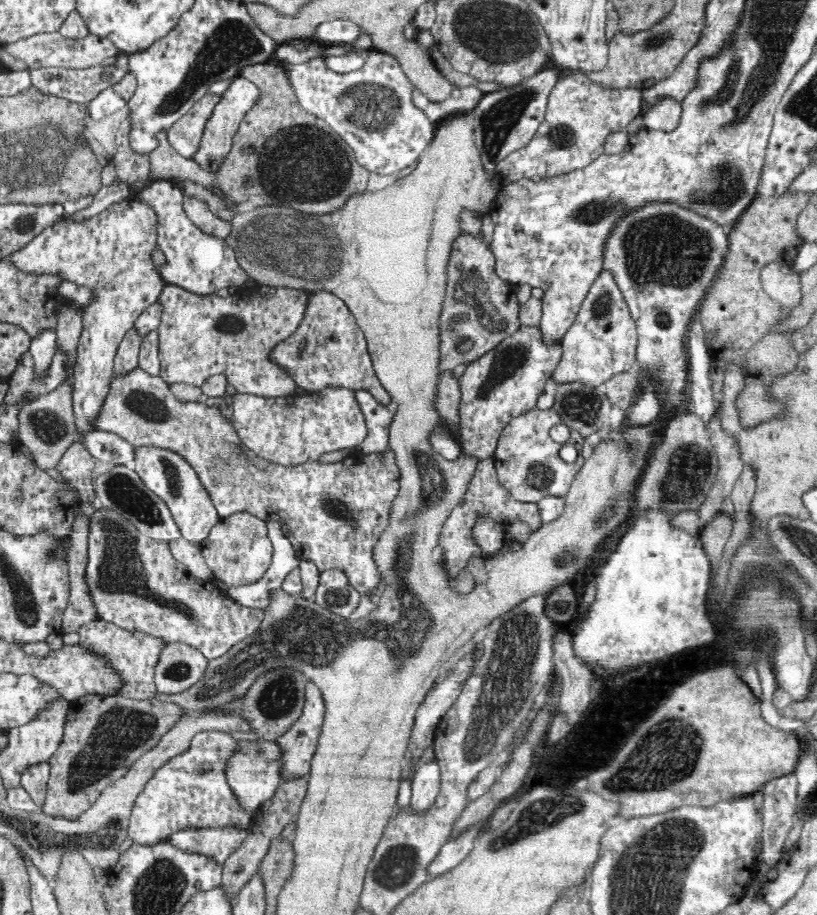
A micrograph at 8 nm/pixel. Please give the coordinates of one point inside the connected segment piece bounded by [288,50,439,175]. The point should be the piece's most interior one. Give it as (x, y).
(371, 108)

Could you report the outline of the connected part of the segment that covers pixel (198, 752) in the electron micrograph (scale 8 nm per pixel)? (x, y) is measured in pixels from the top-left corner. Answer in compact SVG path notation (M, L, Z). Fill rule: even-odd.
M206 730L196 733L191 740L188 751L170 758L166 764L155 770L146 780L146 786L135 799L135 806L131 811L130 823L127 828L127 839L130 844L153 846L155 843L167 841L172 834L186 829L240 829L249 830L253 820L253 812L246 811L242 802L233 793L225 773L225 762L237 753L245 739L232 736L229 733Z

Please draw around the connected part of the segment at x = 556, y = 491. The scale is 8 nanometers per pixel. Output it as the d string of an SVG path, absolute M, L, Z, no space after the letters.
M552 408L532 410L513 418L502 429L494 453L494 465L500 484L510 493L510 496L520 502L538 502L544 496L559 496L563 498L572 486L574 476L584 467L585 458L581 454L583 436L570 429L570 437L565 444L574 446L578 458L575 462L564 462L560 458L560 448L563 444L556 443L550 437L550 429L562 423L562 417Z

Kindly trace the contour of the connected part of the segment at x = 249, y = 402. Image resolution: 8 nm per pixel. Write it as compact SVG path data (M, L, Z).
M331 384L330 387L324 387L322 391L306 391L304 395L298 395L294 392L292 395L279 398L237 393L233 396L233 401L232 425L234 425L234 432L238 433L242 444L250 450L254 457L284 467L318 461L322 454L343 448L358 451L359 444L364 442L364 438L368 434L366 417L358 405L356 393L350 391L350 388L334 387L334 384Z

